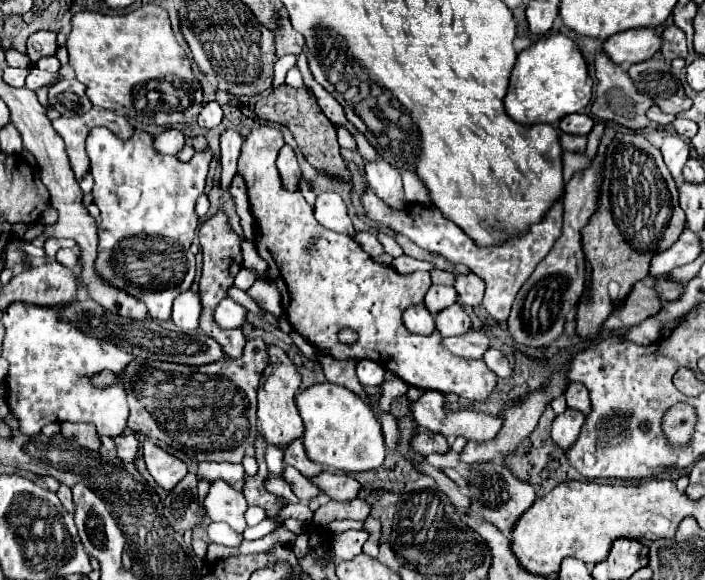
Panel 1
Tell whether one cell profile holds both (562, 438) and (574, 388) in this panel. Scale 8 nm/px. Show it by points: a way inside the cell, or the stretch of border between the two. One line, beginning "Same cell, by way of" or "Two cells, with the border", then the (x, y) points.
Two cells, with the border (568, 408), (573, 408), (577, 411), (581, 411), (581, 413), (583, 413), (583, 415), (586, 416)

